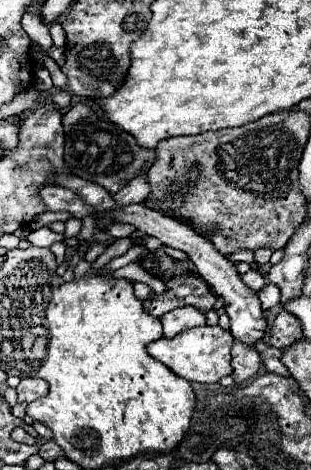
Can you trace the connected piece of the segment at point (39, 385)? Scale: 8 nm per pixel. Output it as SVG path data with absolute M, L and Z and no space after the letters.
M22 379L16 391L18 391L18 403L30 403L48 393L48 383L42 379Z

